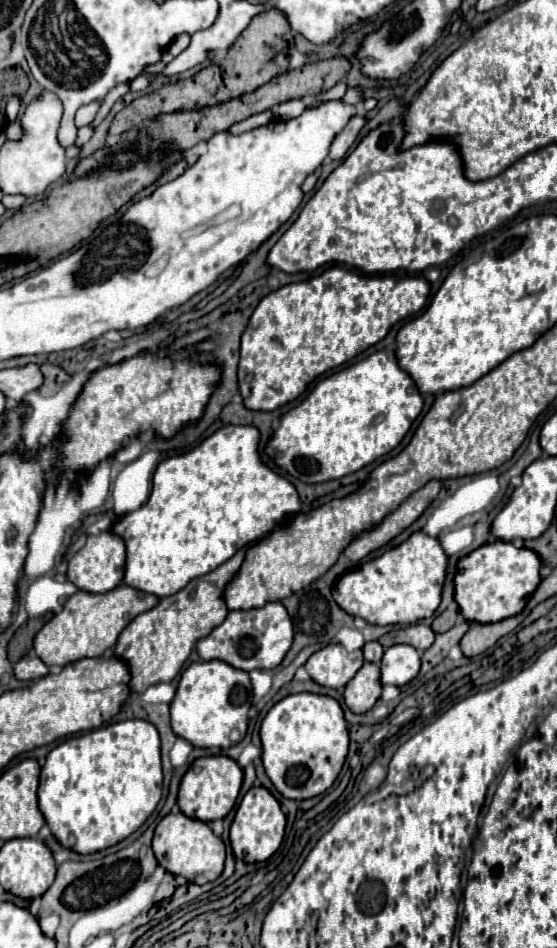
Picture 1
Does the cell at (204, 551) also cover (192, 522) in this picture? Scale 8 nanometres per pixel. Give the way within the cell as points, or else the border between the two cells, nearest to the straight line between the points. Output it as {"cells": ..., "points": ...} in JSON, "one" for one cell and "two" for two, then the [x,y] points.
{"cells":"one","points":[[197,536]]}

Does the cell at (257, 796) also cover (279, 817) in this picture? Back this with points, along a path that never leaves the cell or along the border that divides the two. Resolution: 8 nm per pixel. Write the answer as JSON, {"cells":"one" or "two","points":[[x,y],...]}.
{"cells":"one","points":[[270,803]]}

